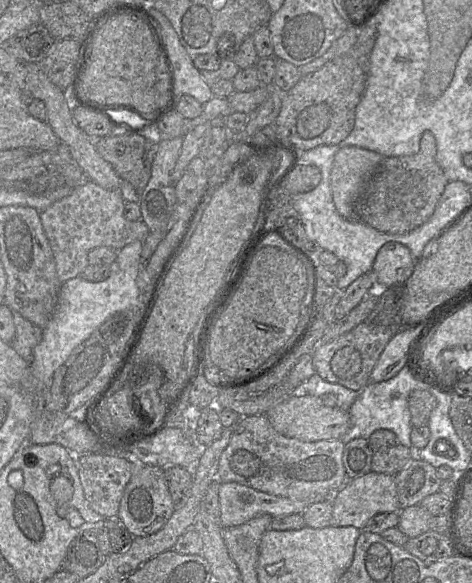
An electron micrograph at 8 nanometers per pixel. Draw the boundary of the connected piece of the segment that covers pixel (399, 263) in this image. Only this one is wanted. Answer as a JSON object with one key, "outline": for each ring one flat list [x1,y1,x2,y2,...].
{"outline":[[401,243,384,244,372,266,376,288,392,288,396,282,402,280,410,272,413,258,409,248]]}

